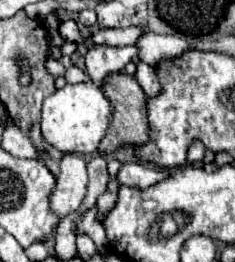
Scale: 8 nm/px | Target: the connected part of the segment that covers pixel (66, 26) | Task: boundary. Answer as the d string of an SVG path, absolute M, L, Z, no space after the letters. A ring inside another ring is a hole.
M66 20L60 24L60 36L68 42L78 42L80 38L80 32L78 32L78 26L74 20Z

